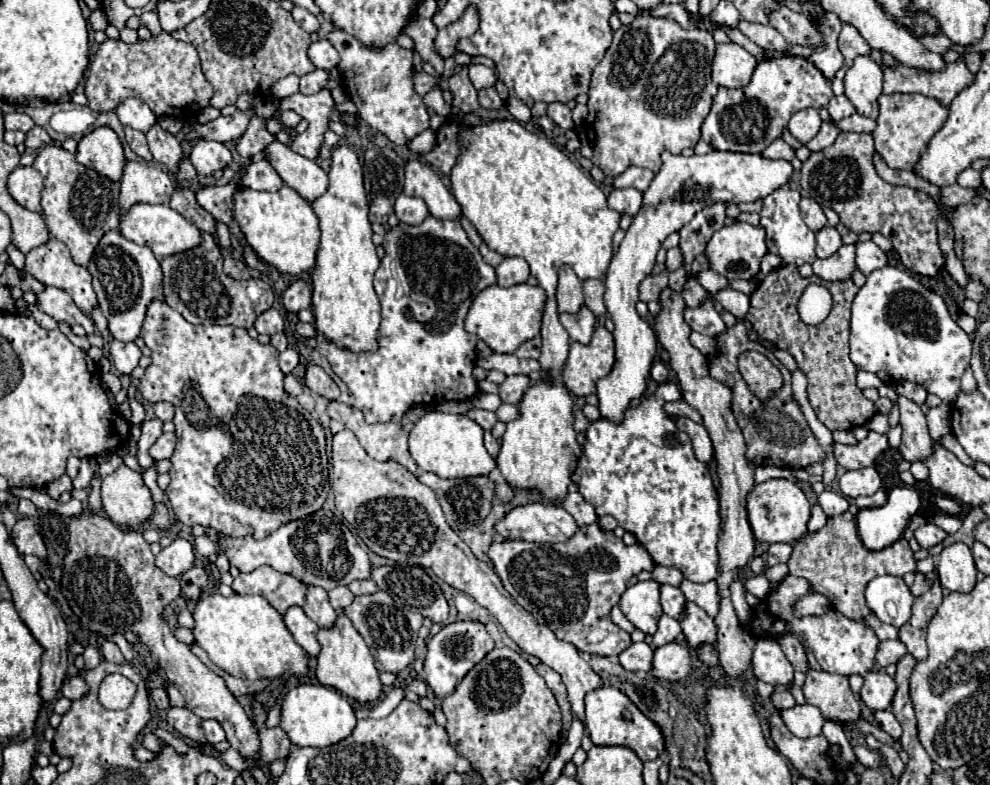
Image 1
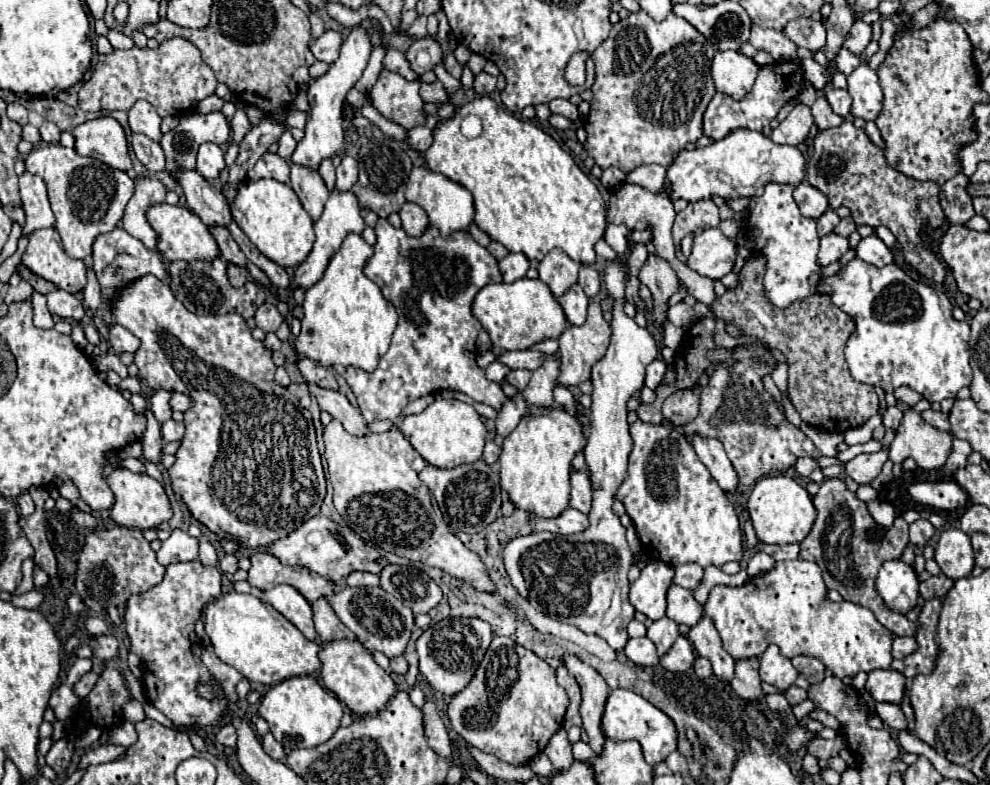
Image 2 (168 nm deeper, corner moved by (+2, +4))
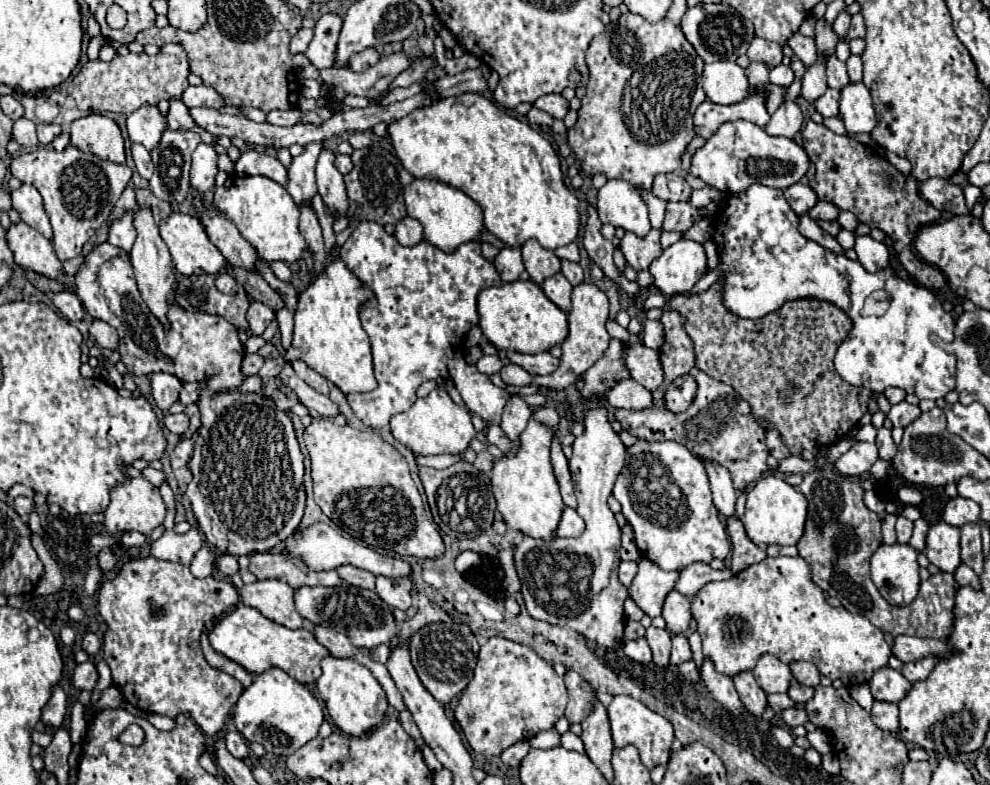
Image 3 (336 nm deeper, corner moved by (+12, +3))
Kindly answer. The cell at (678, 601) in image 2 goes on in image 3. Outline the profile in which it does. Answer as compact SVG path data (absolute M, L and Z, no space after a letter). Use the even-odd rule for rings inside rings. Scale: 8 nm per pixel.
M672 589L664 599L662 617L666 621L668 631L672 631L672 633L688 631L688 625L690 625L690 619L692 619L690 599L686 595L678 593L676 589Z

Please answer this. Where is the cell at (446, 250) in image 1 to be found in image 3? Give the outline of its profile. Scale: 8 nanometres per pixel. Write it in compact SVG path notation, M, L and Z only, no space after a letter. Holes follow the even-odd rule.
M362 221L340 247L348 269L376 295L362 311L362 327L370 337L374 375L378 387L370 393L346 395L354 415L372 429L388 425L390 417L408 411L416 401L416 389L430 379L450 379L468 409L486 423L500 423L502 409L510 395L496 387L488 375L464 361L464 335L478 323L476 295L484 287L500 285L494 265L480 253L478 241L462 243L452 253L422 239L414 247L400 245L382 225Z

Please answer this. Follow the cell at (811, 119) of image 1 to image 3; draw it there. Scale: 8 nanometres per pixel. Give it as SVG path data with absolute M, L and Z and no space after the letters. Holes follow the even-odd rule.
M792 101L782 103L776 113L770 117L768 125L766 125L766 133L774 135L774 137L788 137L794 139L802 127L802 113L800 107Z

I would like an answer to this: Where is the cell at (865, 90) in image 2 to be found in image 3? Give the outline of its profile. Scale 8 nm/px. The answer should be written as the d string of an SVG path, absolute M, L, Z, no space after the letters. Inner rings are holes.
M848 83L842 89L840 115L850 133L870 133L876 125L876 113L868 87L858 83Z

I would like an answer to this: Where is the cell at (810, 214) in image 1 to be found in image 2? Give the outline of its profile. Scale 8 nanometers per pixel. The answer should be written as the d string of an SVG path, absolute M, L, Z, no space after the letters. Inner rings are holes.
M802 182L794 188L794 200L806 218L816 220L818 216L822 216L822 212L828 210L828 198L808 182Z

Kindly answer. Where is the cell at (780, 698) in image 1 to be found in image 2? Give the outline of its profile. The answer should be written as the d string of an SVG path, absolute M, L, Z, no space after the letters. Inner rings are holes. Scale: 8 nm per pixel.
M790 686L790 688L786 690L786 700L790 702L790 706L796 706L796 704L804 702L806 698L808 698L808 692L802 690L802 688L798 688L798 686Z

